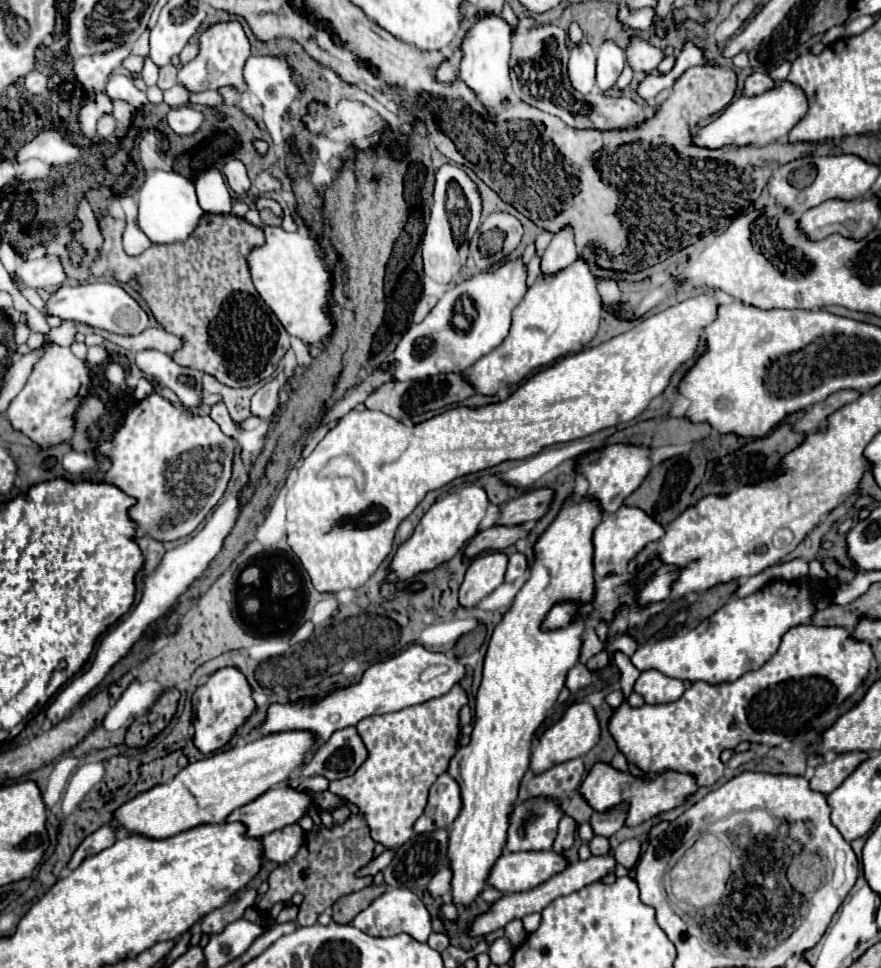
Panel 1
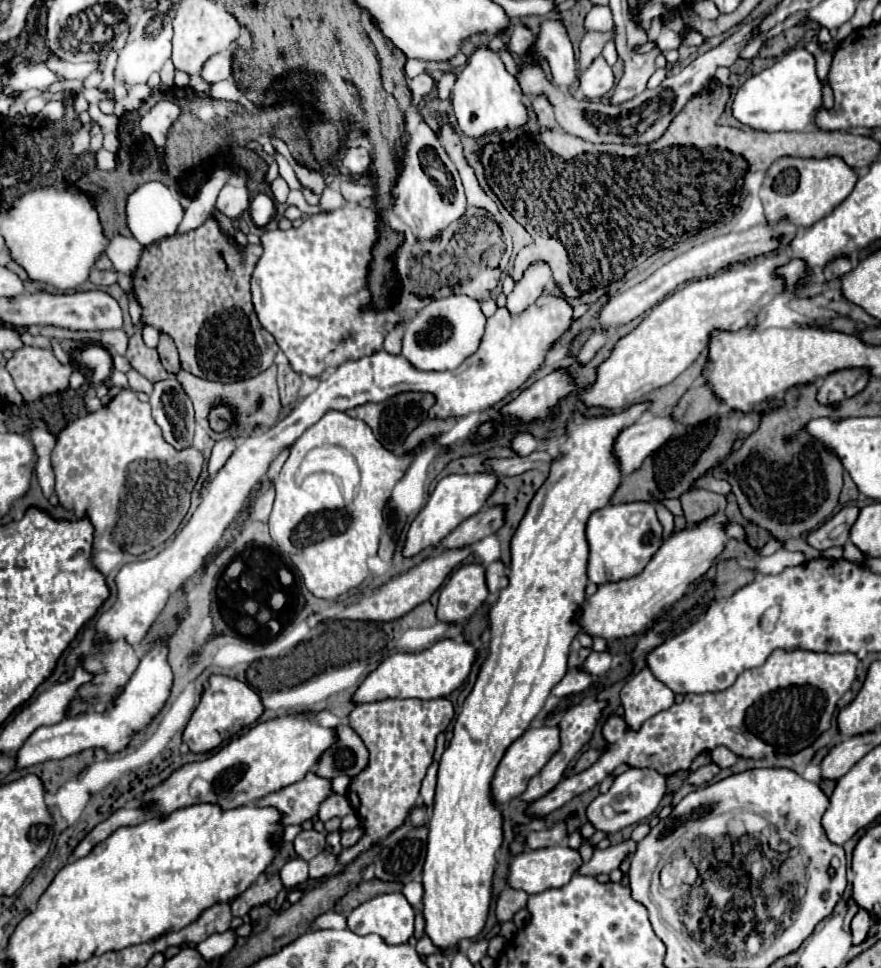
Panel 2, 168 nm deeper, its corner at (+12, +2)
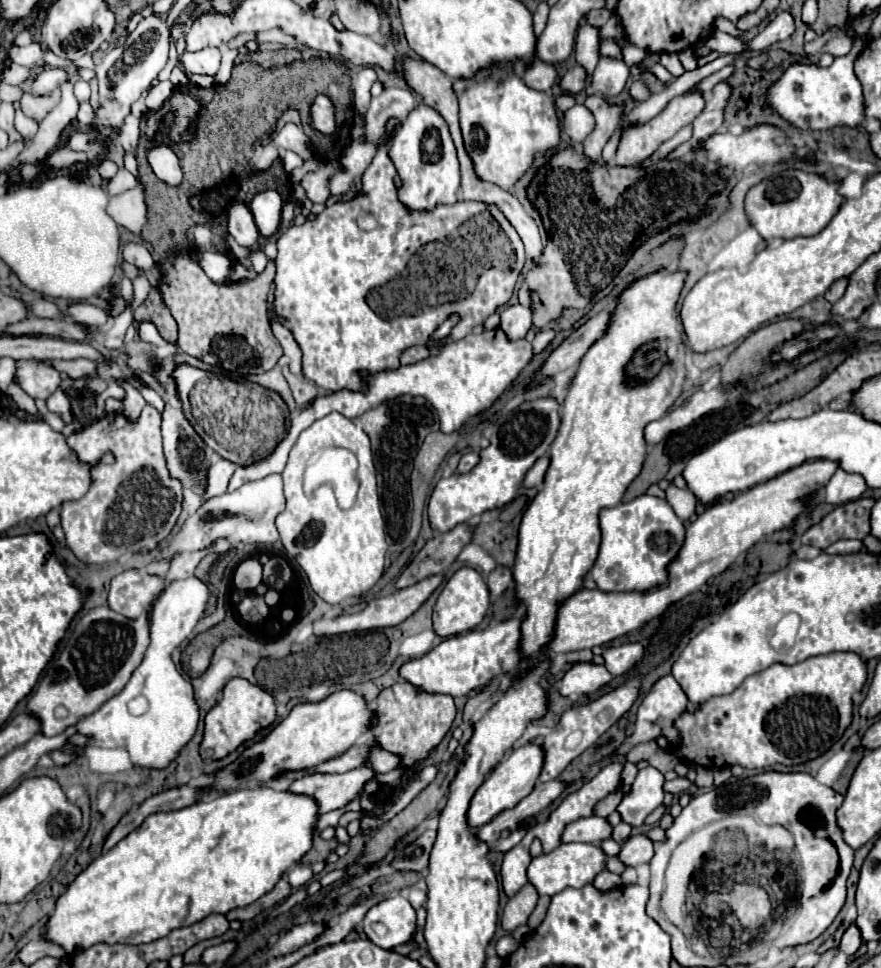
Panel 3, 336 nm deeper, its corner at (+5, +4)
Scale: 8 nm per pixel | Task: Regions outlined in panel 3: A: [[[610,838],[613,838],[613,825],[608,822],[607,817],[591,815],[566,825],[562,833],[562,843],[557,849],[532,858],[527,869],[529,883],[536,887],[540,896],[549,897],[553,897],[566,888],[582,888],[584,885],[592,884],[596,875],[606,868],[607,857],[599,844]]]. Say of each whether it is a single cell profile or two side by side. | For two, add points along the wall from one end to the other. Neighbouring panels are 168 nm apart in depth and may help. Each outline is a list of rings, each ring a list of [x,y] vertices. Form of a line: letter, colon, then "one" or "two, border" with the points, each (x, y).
A: two, border (562, 843), (580, 841), (598, 844)

